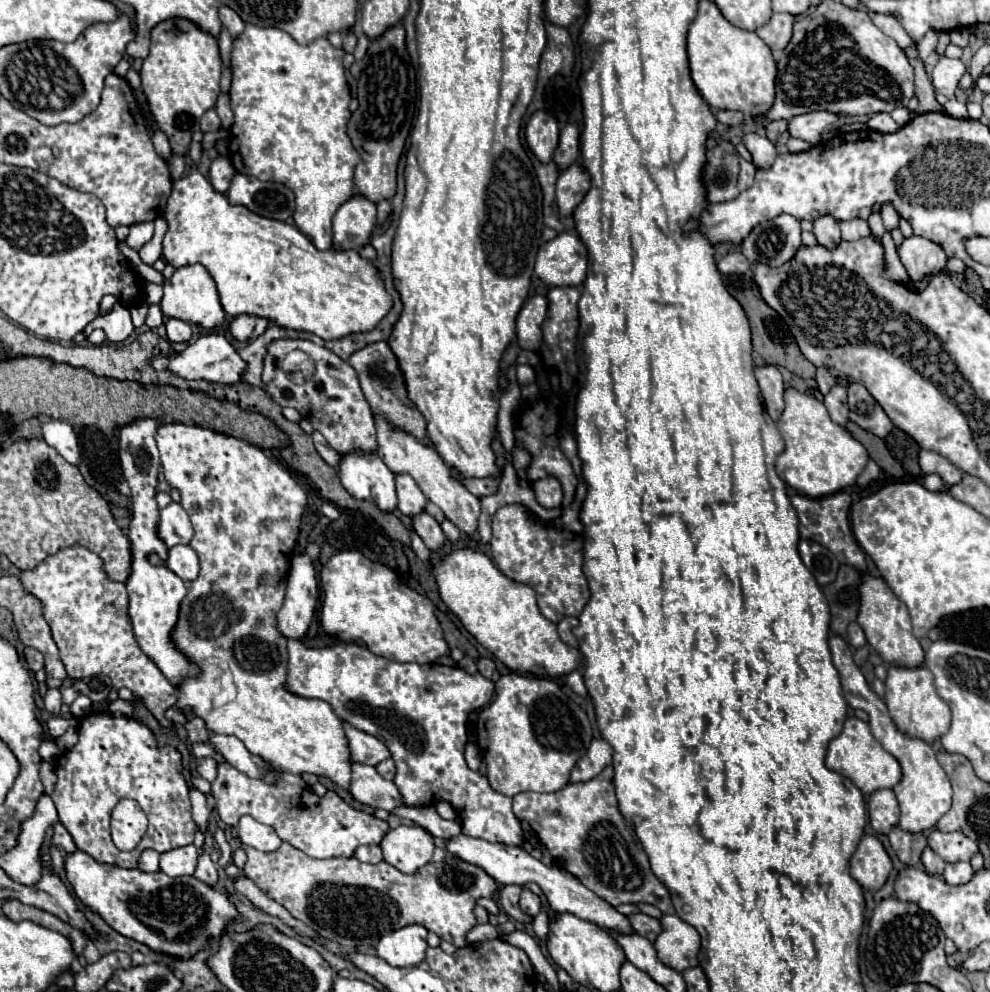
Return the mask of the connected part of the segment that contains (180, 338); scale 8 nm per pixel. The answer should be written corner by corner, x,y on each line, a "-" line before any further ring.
169,318
167,320
167,338
171,342
187,342
191,338
191,326
183,320
177,320
177,318

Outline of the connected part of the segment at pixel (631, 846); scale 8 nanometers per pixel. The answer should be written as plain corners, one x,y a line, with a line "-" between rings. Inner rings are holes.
607,766
597,778
589,782
579,782
579,784
567,784
563,790
551,792
551,794
539,794
539,792
521,792
513,796
513,812
519,820
525,820
531,824
533,832
537,838
545,844
549,854
553,856
555,864
569,874
577,876
583,886
605,898
609,904
619,906
619,904
653,904
657,906
663,914
673,914
673,904
669,890
659,882
659,878
651,872
649,858
637,838
633,836
631,826
627,826
627,820
621,816
617,808
617,798
615,798
615,788
613,788
613,766

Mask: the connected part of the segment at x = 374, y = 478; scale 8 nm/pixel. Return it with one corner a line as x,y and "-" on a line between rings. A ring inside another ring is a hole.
343,454
339,466
341,484
357,500
369,500
383,512
397,510
395,476
375,454

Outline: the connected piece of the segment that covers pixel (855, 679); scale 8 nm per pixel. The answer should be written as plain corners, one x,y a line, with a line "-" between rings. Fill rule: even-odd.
831,636
829,648
831,648
831,654
833,654
833,664
841,674
843,696
845,696
847,704
851,708
861,708
869,714
869,726
871,726
873,736
901,764
903,780
893,788
893,792
897,796
897,802
899,802
899,808
901,808
901,820
899,820
901,830
905,830
905,832
925,832
925,830
935,828
939,818
951,808
953,792
951,792
951,782
949,782
945,770
941,770
933,748
929,744
925,744
923,740
907,738
905,734
901,734
897,730
897,726
893,724
889,712
887,712
885,702
869,688
865,676
861,674
861,670
855,666
855,662
851,658
847,642
841,636

